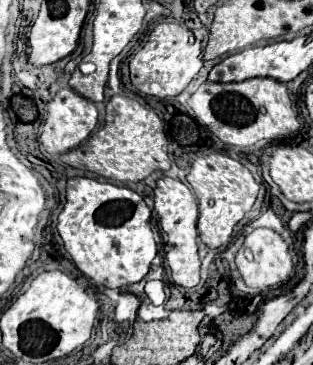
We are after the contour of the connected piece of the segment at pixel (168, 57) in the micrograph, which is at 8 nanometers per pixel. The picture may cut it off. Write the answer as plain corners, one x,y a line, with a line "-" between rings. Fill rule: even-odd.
158,23
150,35
144,47
132,57
130,61
130,79
132,85
144,93
154,95
158,99
176,97
186,89
186,85
196,77
196,73
202,69
202,47
200,41
194,39
192,31
186,25
180,23

